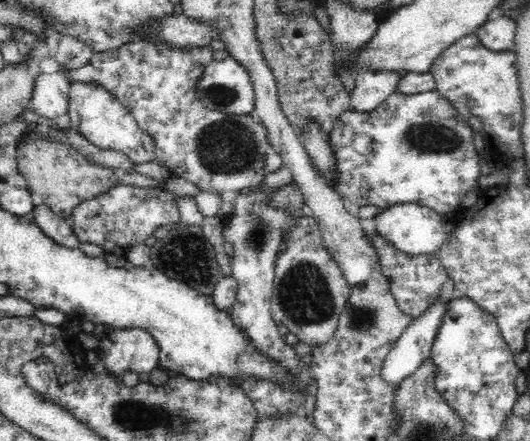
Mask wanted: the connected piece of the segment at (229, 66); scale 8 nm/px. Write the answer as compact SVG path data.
M228 55L224 60L212 59L206 65L200 80L198 80L197 97L210 110L246 115L253 114L256 91L246 67L243 67L241 62L232 55Z

